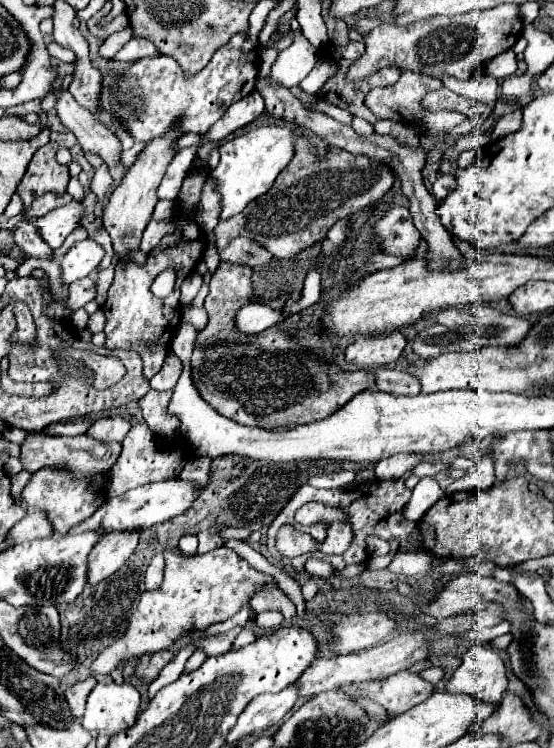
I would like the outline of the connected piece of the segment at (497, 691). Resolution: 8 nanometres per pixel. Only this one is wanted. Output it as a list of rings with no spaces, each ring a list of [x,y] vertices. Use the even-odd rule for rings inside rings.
[[[478,643],[464,655],[462,665],[446,683],[450,693],[470,693],[478,701],[500,701],[508,687],[506,661],[502,651],[490,643]]]

